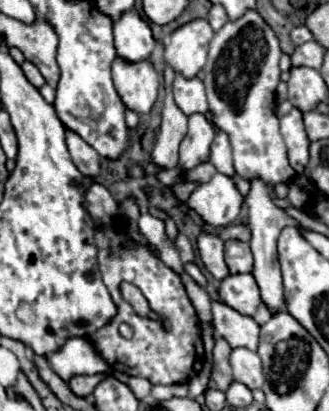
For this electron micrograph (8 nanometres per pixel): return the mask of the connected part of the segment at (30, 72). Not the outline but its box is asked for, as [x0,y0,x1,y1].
[21,62,45,88]

